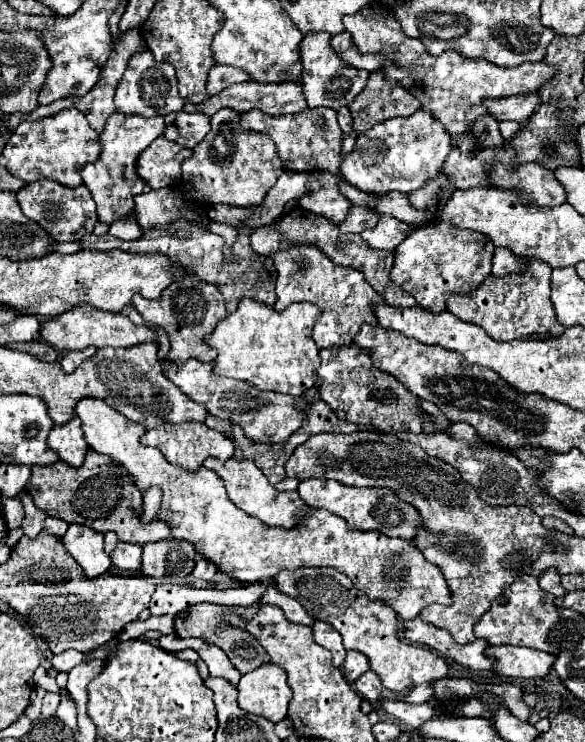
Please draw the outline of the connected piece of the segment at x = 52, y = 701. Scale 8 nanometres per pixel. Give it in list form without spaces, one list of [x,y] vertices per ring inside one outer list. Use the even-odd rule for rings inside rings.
[[[46,693],[44,701],[42,701],[42,717],[54,717],[56,715],[56,707],[60,703],[60,695],[58,693]]]

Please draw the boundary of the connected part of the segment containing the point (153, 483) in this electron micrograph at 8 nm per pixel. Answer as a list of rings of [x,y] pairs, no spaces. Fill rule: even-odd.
[[[82,399],[76,405],[76,415],[82,419],[82,429],[86,433],[88,445],[102,455],[108,455],[114,463],[122,465],[130,477],[134,479],[134,485],[140,491],[146,491],[150,487],[158,487],[162,491],[162,503],[154,519],[164,521],[170,525],[172,539],[176,541],[190,541],[196,547],[196,553],[200,553],[204,559],[212,561],[218,565],[218,571],[230,575],[236,581],[242,583],[260,583],[266,579],[276,577],[282,569],[296,571],[300,567],[332,567],[352,579],[352,583],[364,591],[372,599],[382,599],[386,605],[390,605],[402,619],[414,619],[424,607],[432,603],[440,605],[450,605],[452,603],[452,593],[446,585],[446,579],[442,573],[428,563],[422,553],[414,547],[414,543],[404,541],[404,539],[392,539],[382,533],[374,531],[358,531],[350,529],[342,517],[328,513],[324,509],[308,509],[304,517],[298,517],[298,523],[292,529],[282,529],[282,527],[268,527],[262,521],[256,521],[254,517],[246,515],[242,509],[234,507],[234,503],[228,499],[226,489],[222,485],[222,479],[210,471],[210,469],[200,469],[200,471],[186,471],[182,467],[170,465],[162,453],[156,447],[144,447],[140,443],[140,431],[144,431],[142,425],[128,421],[122,417],[118,411],[108,407],[102,399]]]

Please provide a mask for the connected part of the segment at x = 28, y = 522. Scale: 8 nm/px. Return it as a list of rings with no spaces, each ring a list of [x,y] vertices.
[[[28,493],[22,495],[22,503],[24,503],[24,509],[26,509],[26,517],[22,521],[22,531],[24,531],[26,537],[34,539],[42,531],[42,523],[46,519],[46,513],[32,503],[32,497]]]

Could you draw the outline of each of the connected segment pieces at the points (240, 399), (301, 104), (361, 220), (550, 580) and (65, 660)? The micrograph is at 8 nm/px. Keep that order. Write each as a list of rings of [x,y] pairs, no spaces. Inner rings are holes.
[[[190,359],[184,363],[166,361],[164,373],[192,401],[204,405],[210,411],[210,415],[236,421],[252,441],[270,441],[270,443],[286,441],[302,425],[302,419],[304,419],[302,405],[318,399],[316,387],[308,389],[302,397],[288,397],[282,393],[262,393],[260,389],[254,389],[254,385],[250,385],[246,381],[218,377],[218,375],[214,375],[212,369],[214,369],[212,363],[202,363],[202,361]]]
[[[256,81],[250,83],[240,83],[240,85],[232,85],[226,87],[222,93],[202,101],[202,103],[185,103],[183,110],[188,113],[201,112],[208,117],[212,117],[214,113],[218,113],[222,107],[230,107],[238,113],[250,111],[250,109],[260,109],[266,115],[298,115],[306,109],[306,101],[302,95],[302,87],[298,83],[278,83],[278,85],[260,85]]]
[[[350,207],[348,217],[344,223],[340,223],[338,227],[344,233],[362,233],[364,229],[374,227],[374,221],[378,221],[380,215],[376,211],[370,211],[366,207]]]
[[[548,569],[544,575],[540,575],[540,587],[544,589],[544,591],[548,591],[548,593],[552,593],[554,597],[560,597],[562,593],[566,593],[564,589],[562,589],[562,585],[560,585],[560,575],[554,571],[554,569]]]
[[[70,649],[70,651],[64,651],[64,653],[60,653],[60,655],[54,655],[54,659],[52,659],[52,665],[54,665],[54,669],[56,671],[72,671],[78,663],[84,663],[86,659],[88,659],[88,655],[90,653],[80,653],[80,651],[74,651],[74,649]]]

